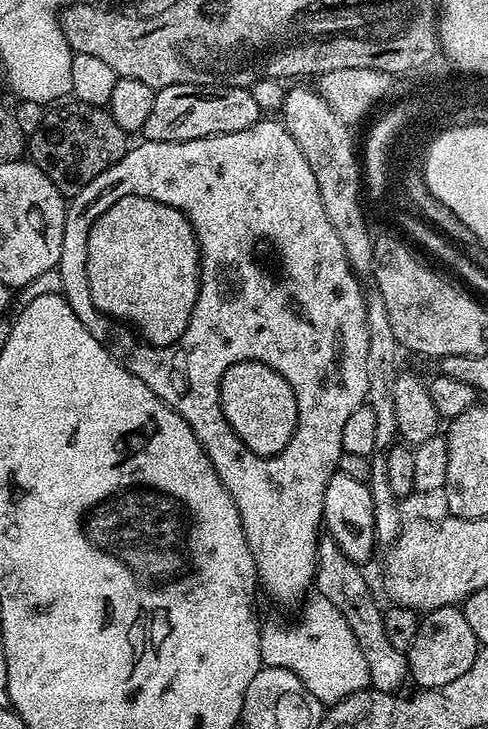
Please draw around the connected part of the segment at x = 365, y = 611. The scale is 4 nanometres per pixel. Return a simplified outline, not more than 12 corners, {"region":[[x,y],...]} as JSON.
{"region":[[331,538],[315,591],[354,630],[370,684],[399,693],[408,657],[386,634],[365,569]]}

